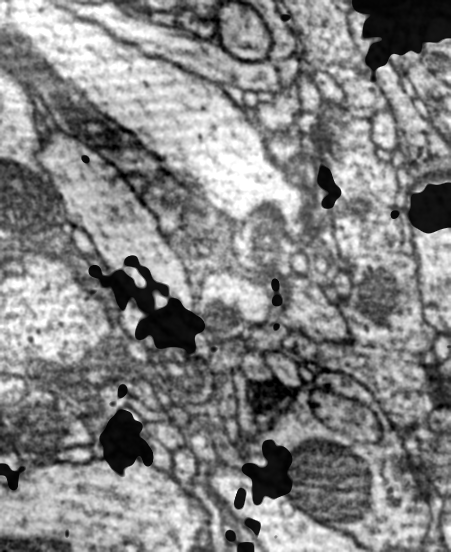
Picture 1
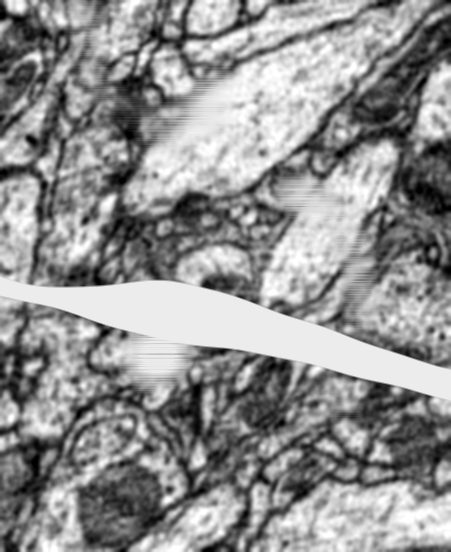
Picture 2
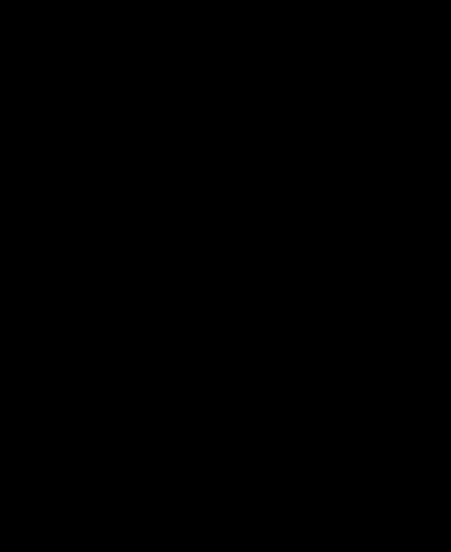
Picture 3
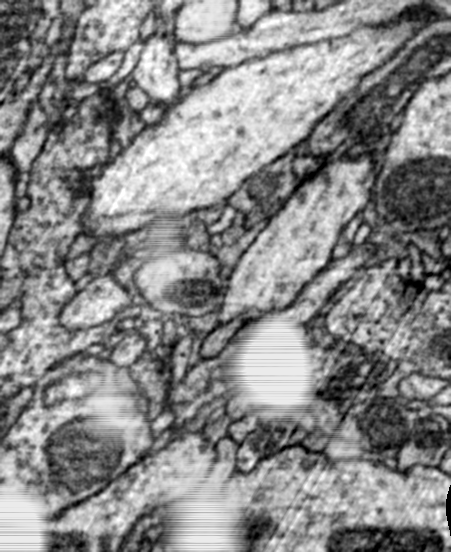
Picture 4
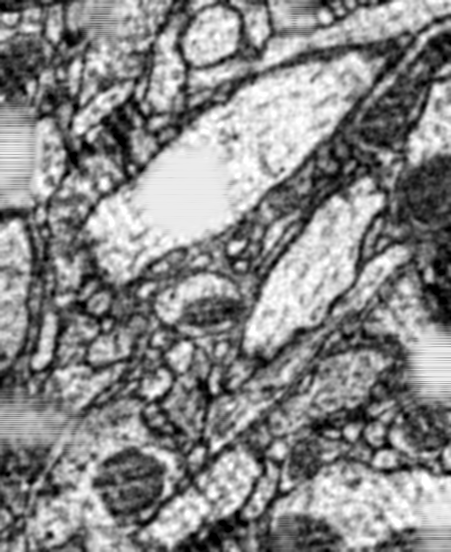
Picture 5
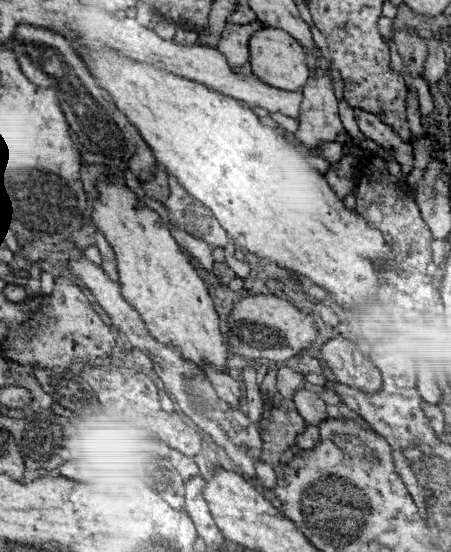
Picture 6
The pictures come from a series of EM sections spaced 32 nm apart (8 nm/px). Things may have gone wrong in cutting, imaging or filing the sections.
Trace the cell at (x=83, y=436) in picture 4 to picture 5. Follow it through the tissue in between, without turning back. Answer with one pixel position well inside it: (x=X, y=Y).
(x=121, y=470)

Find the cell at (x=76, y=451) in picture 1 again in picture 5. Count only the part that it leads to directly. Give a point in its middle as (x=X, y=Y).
(x=383, y=461)

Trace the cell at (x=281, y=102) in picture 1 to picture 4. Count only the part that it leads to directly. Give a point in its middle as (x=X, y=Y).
(x=157, y=73)

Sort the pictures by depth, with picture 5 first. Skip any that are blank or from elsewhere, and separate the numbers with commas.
5, 6, 4, 2, 1

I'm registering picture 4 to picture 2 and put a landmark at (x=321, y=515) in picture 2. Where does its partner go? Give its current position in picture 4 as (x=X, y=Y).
(x=283, y=478)

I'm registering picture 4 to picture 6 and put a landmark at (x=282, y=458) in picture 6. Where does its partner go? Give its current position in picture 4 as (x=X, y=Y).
(x=146, y=409)

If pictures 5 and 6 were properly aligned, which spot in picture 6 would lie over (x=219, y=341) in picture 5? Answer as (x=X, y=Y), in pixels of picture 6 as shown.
(x=251, y=364)

